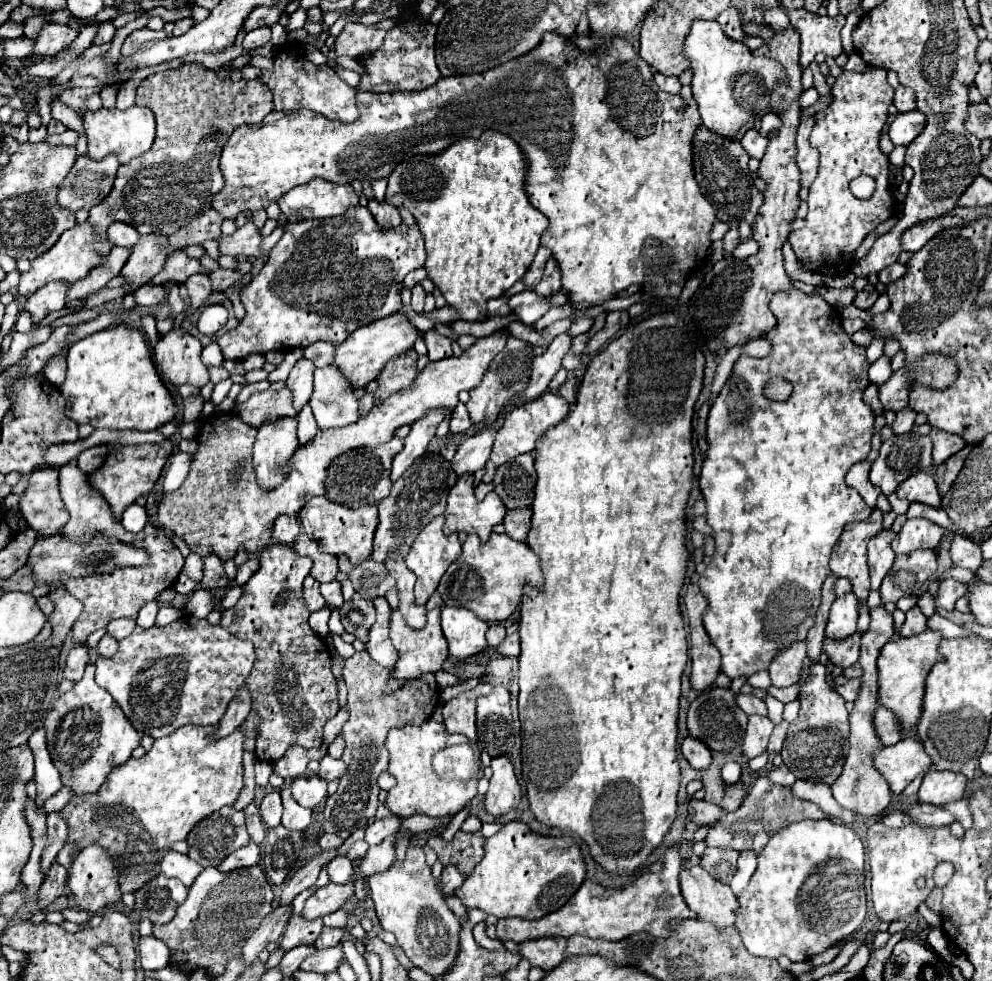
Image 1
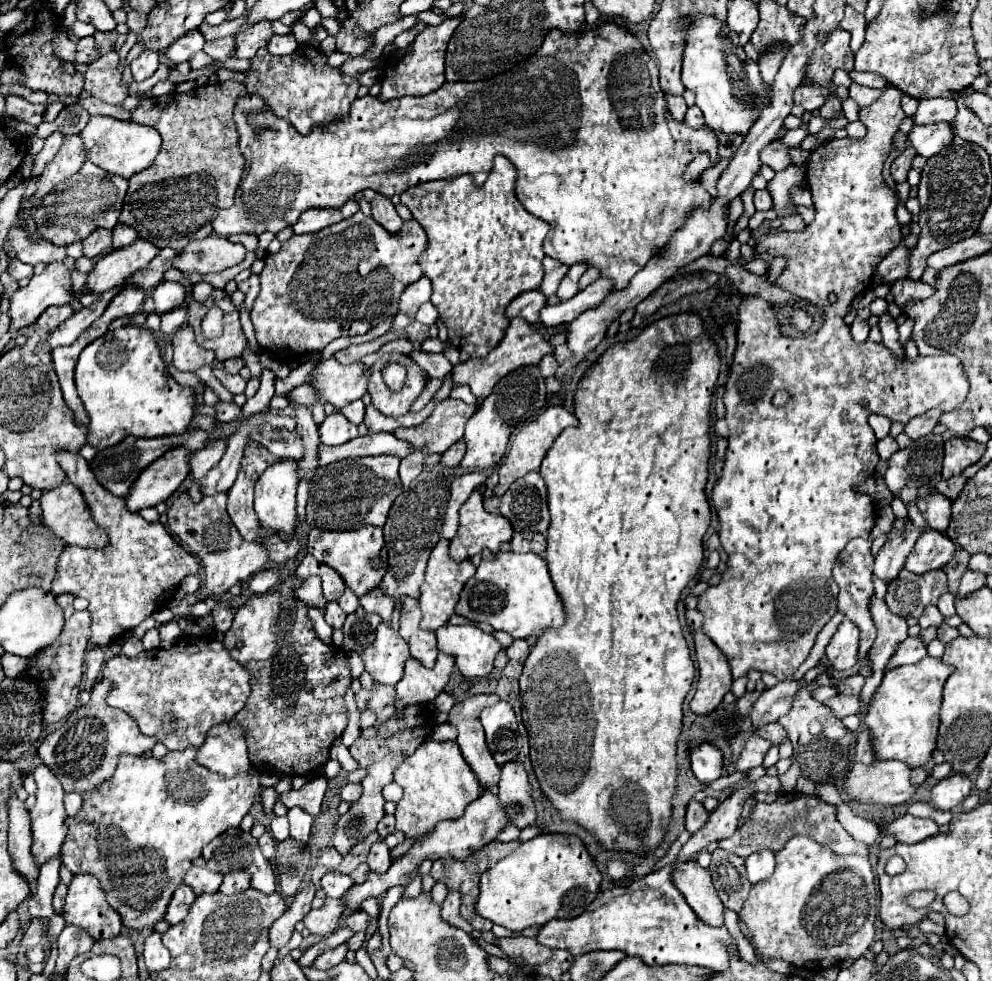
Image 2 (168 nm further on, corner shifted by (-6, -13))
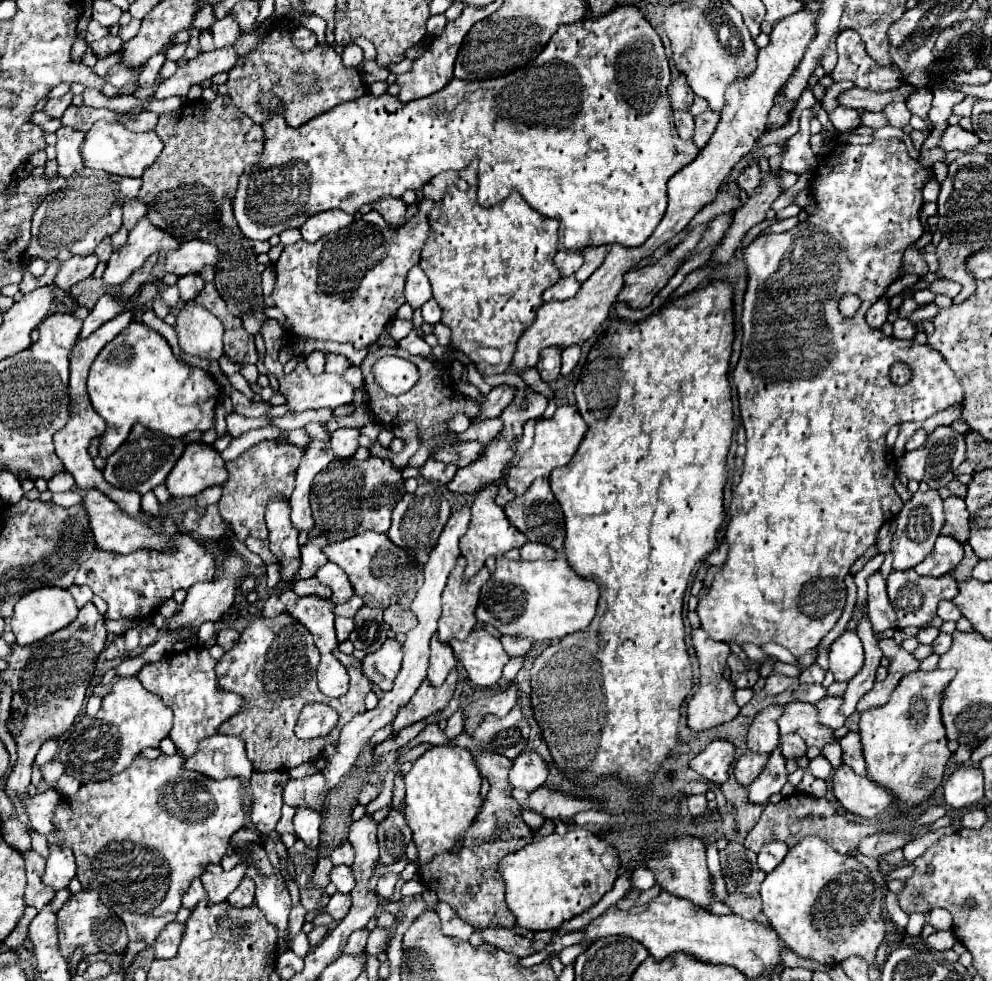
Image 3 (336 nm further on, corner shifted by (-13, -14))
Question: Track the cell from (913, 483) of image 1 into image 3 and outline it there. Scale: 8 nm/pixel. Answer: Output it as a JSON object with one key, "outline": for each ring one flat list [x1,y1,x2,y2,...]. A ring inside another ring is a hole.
{"outline":[[950,496,944,500,944,514,946,522,942,526,942,534,956,538,958,542,966,542,968,538,968,510,962,498]]}

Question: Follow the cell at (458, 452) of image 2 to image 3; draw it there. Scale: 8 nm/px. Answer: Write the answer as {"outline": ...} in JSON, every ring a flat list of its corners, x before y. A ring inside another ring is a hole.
{"outline":[[430,458,430,460,422,466,420,474,422,474,426,480,438,480,438,482,442,482,442,484,448,484,448,482,454,478,456,470,458,470,458,466,454,466,454,464,446,464,446,462,438,462,438,460,432,460,432,458]]}

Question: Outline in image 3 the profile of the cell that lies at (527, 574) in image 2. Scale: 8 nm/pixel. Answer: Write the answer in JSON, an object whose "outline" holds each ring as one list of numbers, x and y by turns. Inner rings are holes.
{"outline":[[496,558,496,570,480,590,476,618,492,624,500,634,530,640,558,640,576,630,584,630,598,604,598,586,592,580,576,576,566,558,554,560,508,560]]}

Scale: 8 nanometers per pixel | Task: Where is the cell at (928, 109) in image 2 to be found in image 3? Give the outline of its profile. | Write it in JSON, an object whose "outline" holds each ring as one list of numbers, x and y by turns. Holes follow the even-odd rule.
{"outline":[[968,96,966,100,962,100,962,102,958,102,954,108,952,108,952,114,956,114,956,116,970,116,970,112,972,112,972,104,974,104,974,96]]}

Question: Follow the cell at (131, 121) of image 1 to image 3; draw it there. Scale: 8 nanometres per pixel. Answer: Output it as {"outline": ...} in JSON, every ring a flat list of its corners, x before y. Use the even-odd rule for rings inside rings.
{"outline":[[96,122,90,132,86,134,86,140,82,142,82,160,88,168,96,168,96,170,104,170,108,174,116,174,116,176,130,176,130,178,140,178,142,172,154,164,154,160,158,158,158,154,162,152,164,144,158,138,158,134,154,130,150,132,134,132,128,130,124,124,112,124,112,122]]}

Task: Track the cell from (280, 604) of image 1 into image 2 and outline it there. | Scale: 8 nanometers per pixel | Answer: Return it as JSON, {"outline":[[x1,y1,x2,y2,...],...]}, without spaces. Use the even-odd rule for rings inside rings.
{"outline":[[291,577,277,587,277,593,253,595,233,617,231,631,225,633,225,649,239,661,249,673,251,695,245,707,235,715,235,723,245,729,245,741,249,747,249,759,259,773,281,773,281,775,303,775,319,769,329,759,329,749,347,727,345,693,351,687,349,657,337,645,323,645,311,631,307,619,307,605,293,597,295,587,301,581]]}

